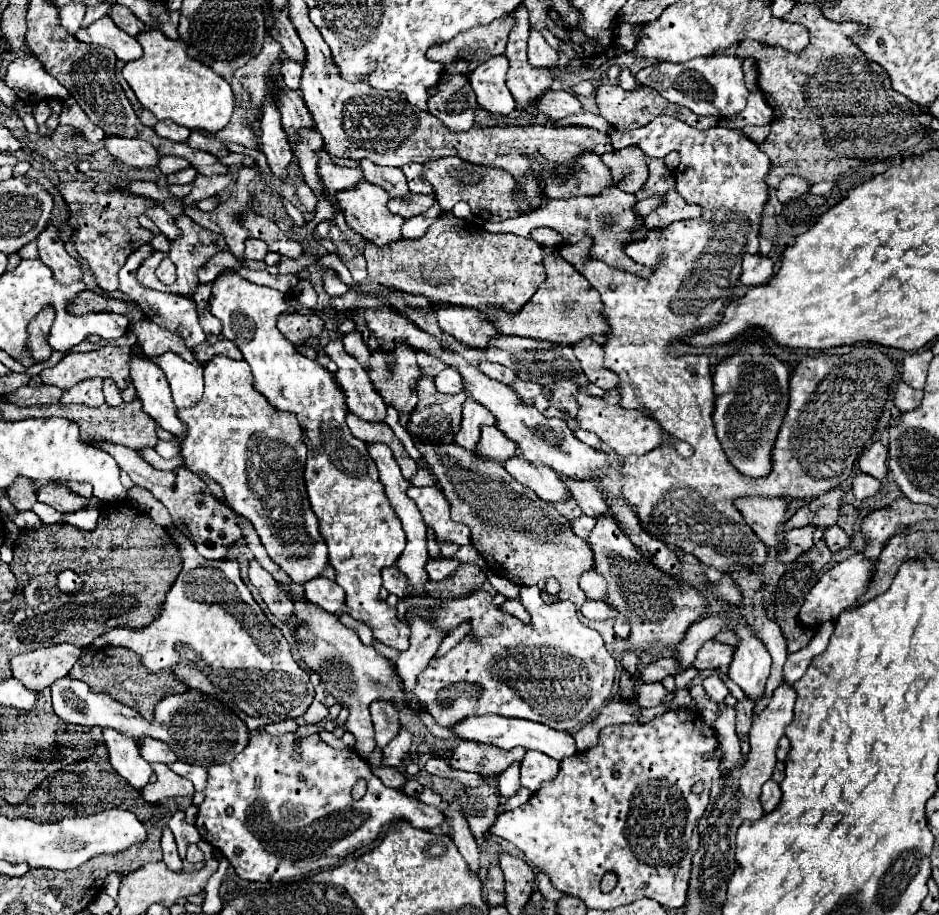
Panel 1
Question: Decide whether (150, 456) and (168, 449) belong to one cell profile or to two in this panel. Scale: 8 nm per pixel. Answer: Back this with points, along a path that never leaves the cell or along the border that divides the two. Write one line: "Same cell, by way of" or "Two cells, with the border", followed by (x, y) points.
Two cells, with the border (154, 448), (158, 452), (158, 455), (161, 455), (164, 459), (173, 459), (174, 457), (177, 457), (180, 454)

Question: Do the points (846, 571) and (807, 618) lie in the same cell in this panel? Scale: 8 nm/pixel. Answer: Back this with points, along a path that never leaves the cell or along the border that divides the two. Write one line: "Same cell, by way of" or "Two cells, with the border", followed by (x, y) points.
Same cell, by way of (838, 585), (817, 613)

